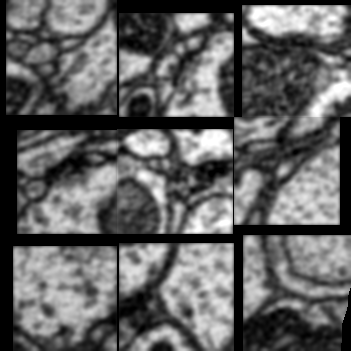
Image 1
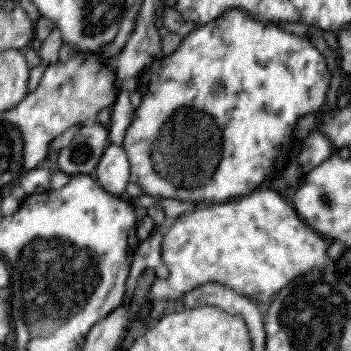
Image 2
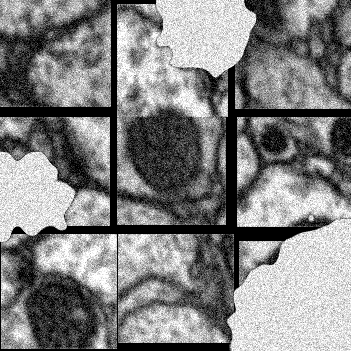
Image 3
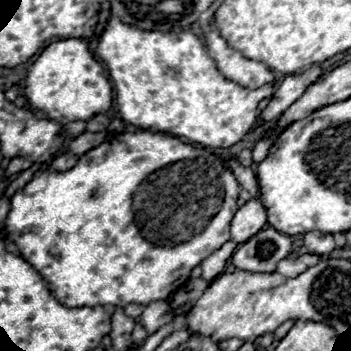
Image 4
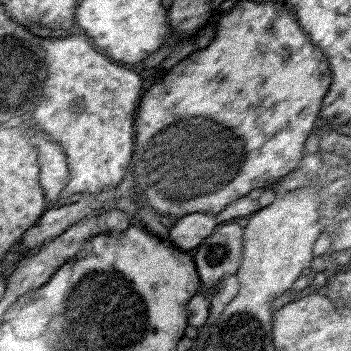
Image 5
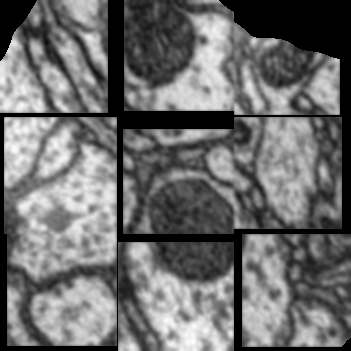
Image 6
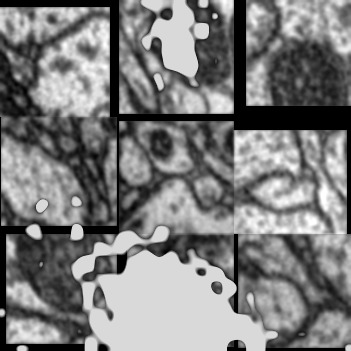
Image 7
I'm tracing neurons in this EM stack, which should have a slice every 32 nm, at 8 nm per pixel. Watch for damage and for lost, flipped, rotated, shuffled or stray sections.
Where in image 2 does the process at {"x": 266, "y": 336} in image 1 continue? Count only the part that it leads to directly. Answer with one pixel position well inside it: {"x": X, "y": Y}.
{"x": 318, "y": 333}

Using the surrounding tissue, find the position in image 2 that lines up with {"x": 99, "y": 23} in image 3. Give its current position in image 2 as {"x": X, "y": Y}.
{"x": 257, "y": 29}

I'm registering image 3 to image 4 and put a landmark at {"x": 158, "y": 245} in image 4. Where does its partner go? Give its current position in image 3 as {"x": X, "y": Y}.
{"x": 171, "y": 109}

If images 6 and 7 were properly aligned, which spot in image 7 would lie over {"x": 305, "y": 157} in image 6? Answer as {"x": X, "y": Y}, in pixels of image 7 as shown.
{"x": 54, "y": 173}

